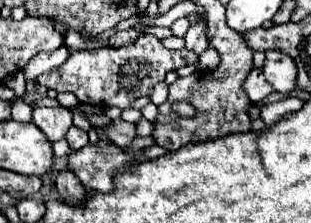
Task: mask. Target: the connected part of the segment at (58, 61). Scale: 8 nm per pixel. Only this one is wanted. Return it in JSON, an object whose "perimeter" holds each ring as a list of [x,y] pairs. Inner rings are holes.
{"perimeter":[[[61,44],[61,48],[55,52],[43,52],[35,58],[31,58],[31,62],[23,68],[23,74],[27,80],[37,80],[39,74],[59,68],[69,56],[71,56],[71,50],[65,44]]]}

